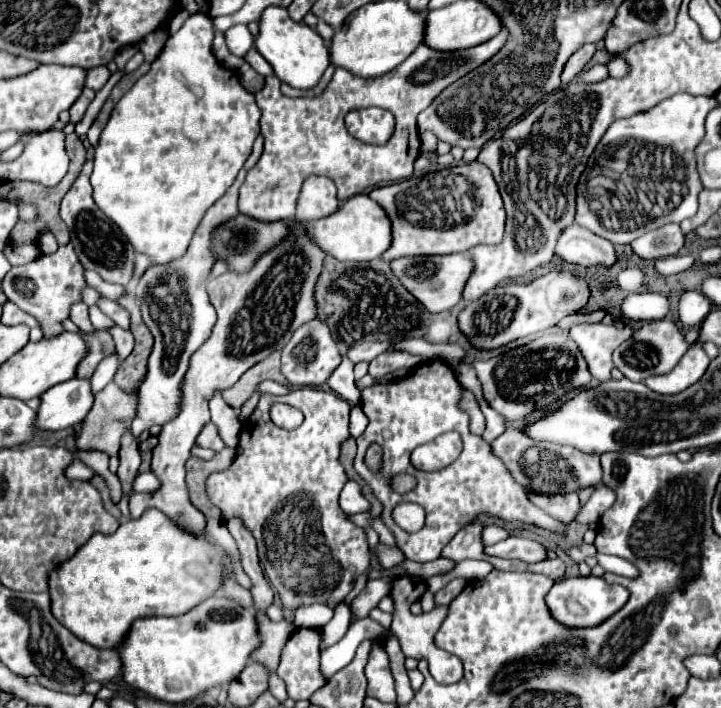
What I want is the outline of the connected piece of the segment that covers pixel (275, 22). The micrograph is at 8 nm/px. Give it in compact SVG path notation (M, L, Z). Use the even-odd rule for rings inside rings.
M269 5L259 19L259 35L255 41L257 51L269 61L269 65L273 67L275 75L289 83L291 87L297 89L309 89L313 85L317 85L317 81L321 79L323 71L329 65L329 47L327 43L321 41L319 33L305 25L305 23L295 23L285 7L275 7Z

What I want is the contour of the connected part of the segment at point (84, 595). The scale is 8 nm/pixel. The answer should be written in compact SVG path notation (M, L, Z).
M147 509L139 519L129 519L119 525L115 533L95 533L77 553L49 571L49 597L51 613L73 635L93 647L115 649L121 635L127 633L131 623L139 617L155 615L181 615L191 607L211 597L219 589L219 575L223 569L223 553L207 537L187 535L175 527L157 509Z

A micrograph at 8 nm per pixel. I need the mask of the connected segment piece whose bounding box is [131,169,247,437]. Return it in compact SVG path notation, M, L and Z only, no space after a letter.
M241 169L235 183L227 189L227 193L219 201L215 201L213 207L209 207L199 225L199 231L195 231L195 237L187 253L181 259L175 259L175 263L149 267L135 285L135 297L141 307L143 319L155 337L155 347L149 357L149 373L139 389L137 413L131 425L135 437L139 437L151 425L165 425L171 419L175 419L175 415L179 415L179 405L183 399L183 377L189 369L189 359L209 339L211 329L217 321L215 309L205 291L205 281L209 277L211 265L215 263L209 249L209 235L215 225L239 213L237 193L245 181L245 173L247 171Z

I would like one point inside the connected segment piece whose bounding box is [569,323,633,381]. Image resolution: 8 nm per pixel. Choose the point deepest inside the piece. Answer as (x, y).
(596, 341)

